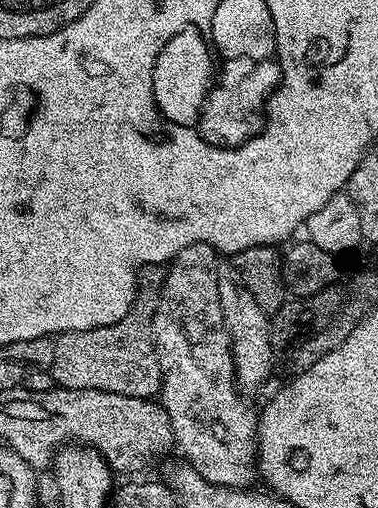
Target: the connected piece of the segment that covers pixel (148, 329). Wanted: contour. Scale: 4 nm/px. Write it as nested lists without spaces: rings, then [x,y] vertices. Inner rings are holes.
[[[153,263],[142,268],[138,280],[138,294],[134,296],[134,304],[112,325],[104,325],[100,329],[87,331],[69,331],[54,339],[54,356],[48,368],[55,384],[68,389],[100,389],[108,393],[120,393],[124,397],[140,397],[154,399],[162,390],[162,370],[158,360],[158,350],[154,344],[152,330],[152,309],[158,306],[158,296],[162,293],[162,282],[166,280],[167,268]]]

